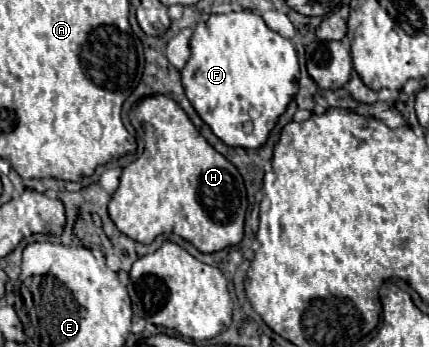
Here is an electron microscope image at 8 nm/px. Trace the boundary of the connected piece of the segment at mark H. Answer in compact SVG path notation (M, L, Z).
M145 97L129 117L136 126L139 159L123 169L121 183L109 201L109 217L117 229L139 243L153 243L157 235L175 231L201 253L237 245L243 239L247 199L235 165L205 141L171 97Z

